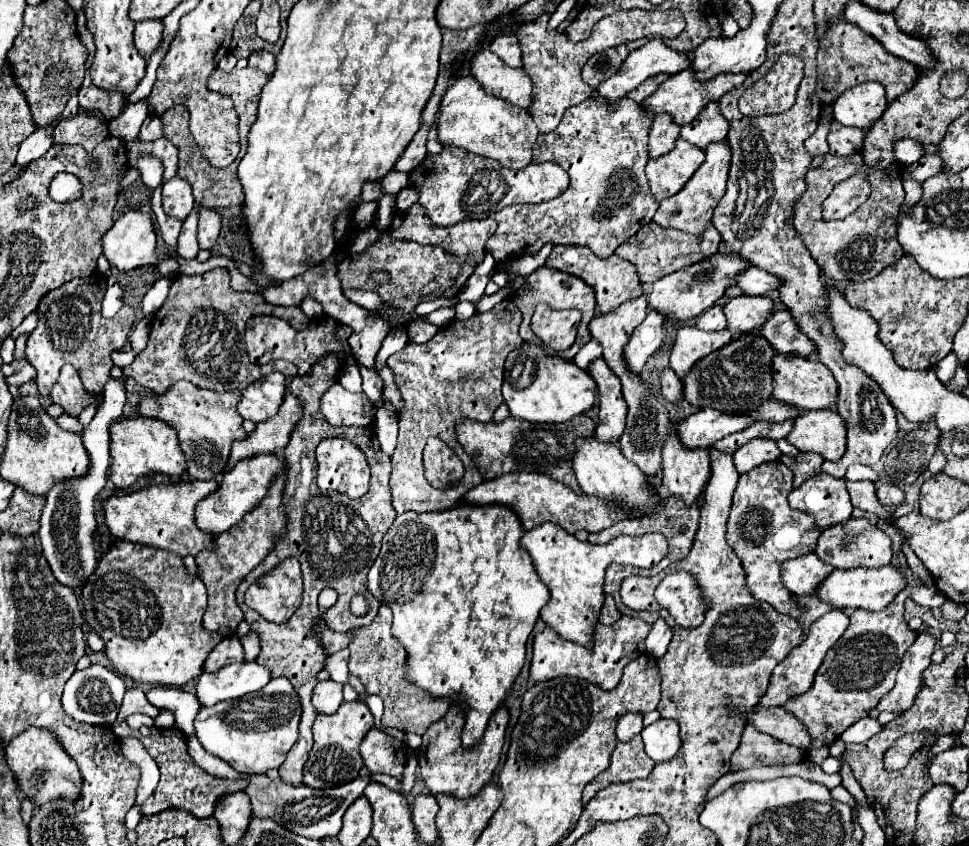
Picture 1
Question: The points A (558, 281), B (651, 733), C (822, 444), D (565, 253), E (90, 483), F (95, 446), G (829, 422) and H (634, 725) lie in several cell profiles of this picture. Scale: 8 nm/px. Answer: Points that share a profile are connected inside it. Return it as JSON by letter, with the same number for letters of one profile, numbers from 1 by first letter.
{"A":1,"B":2,"C":3,"D":4,"E":5,"F":5,"G":3,"H":6}

